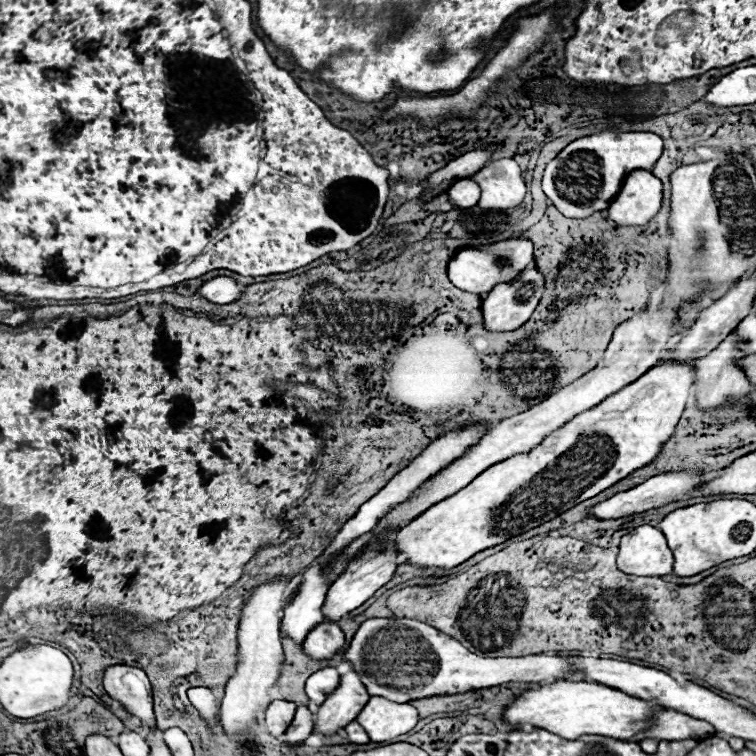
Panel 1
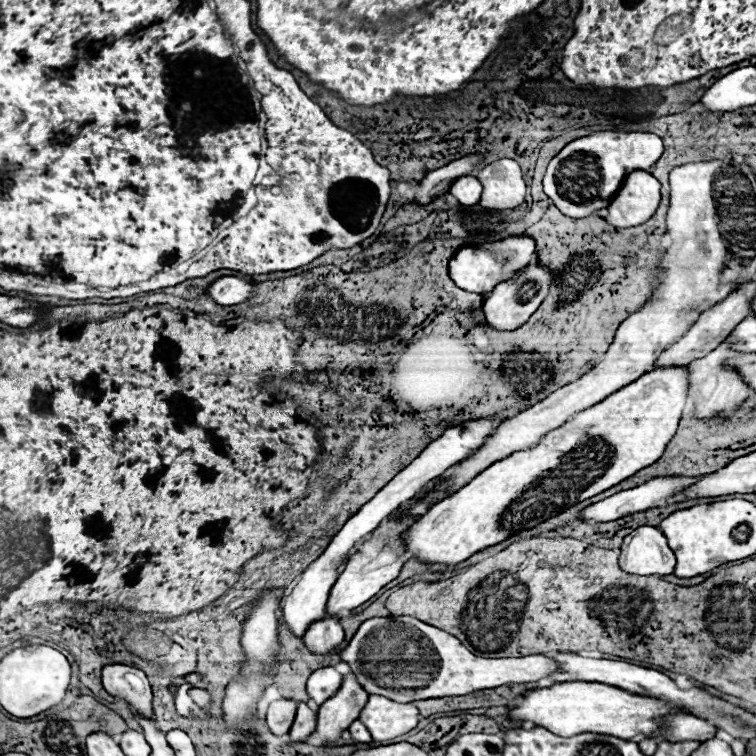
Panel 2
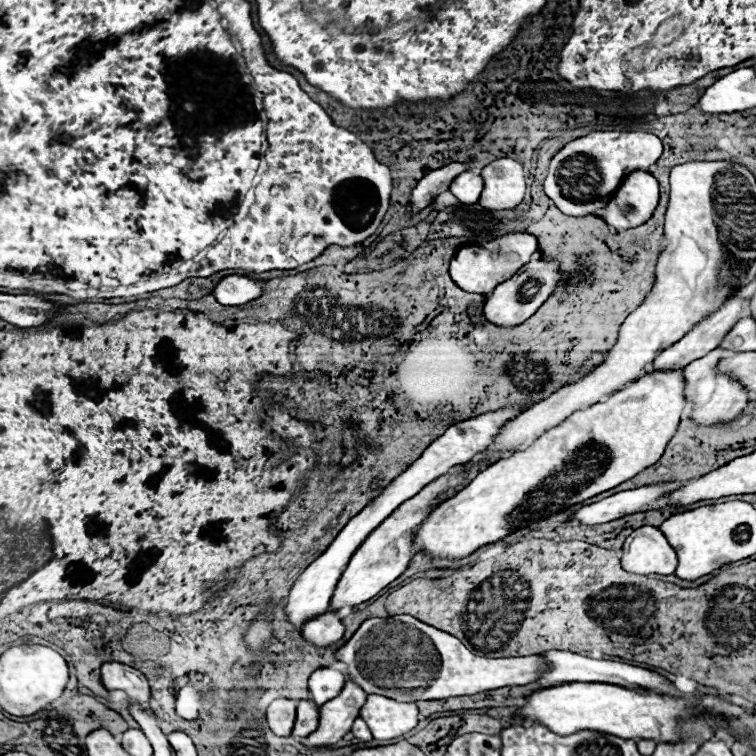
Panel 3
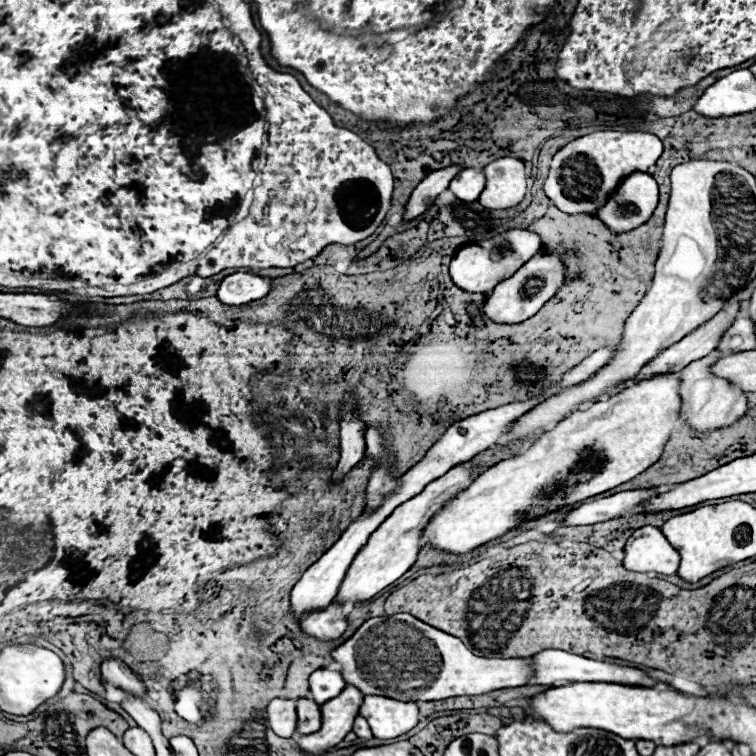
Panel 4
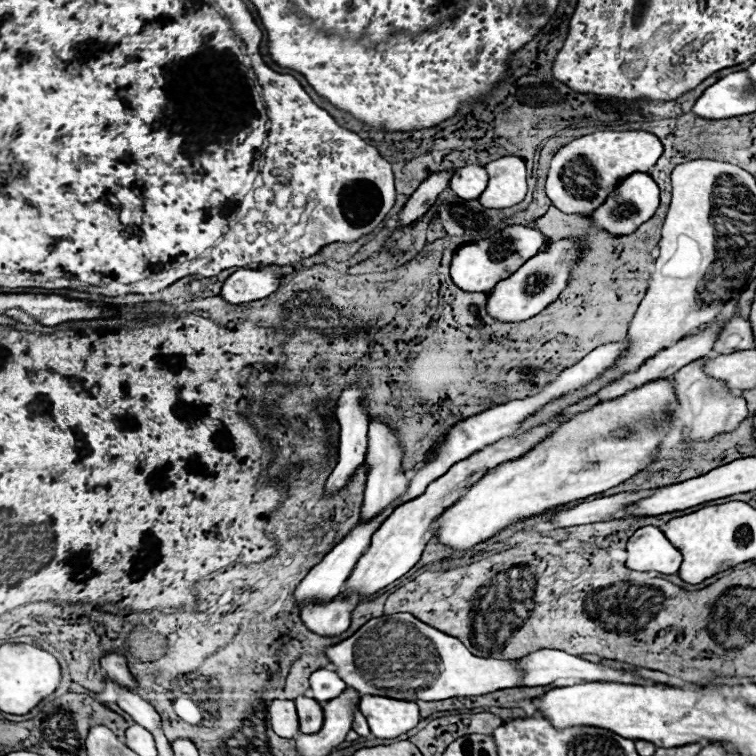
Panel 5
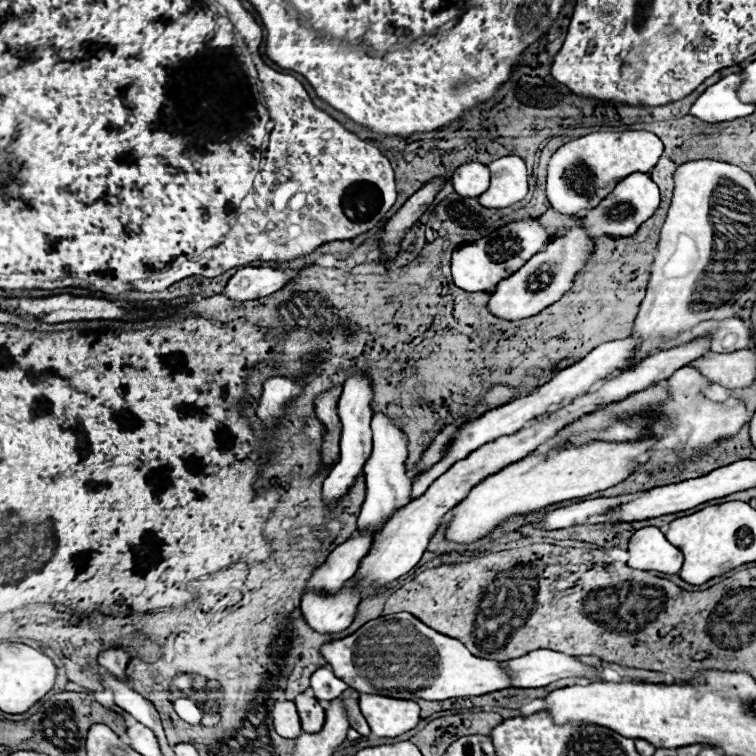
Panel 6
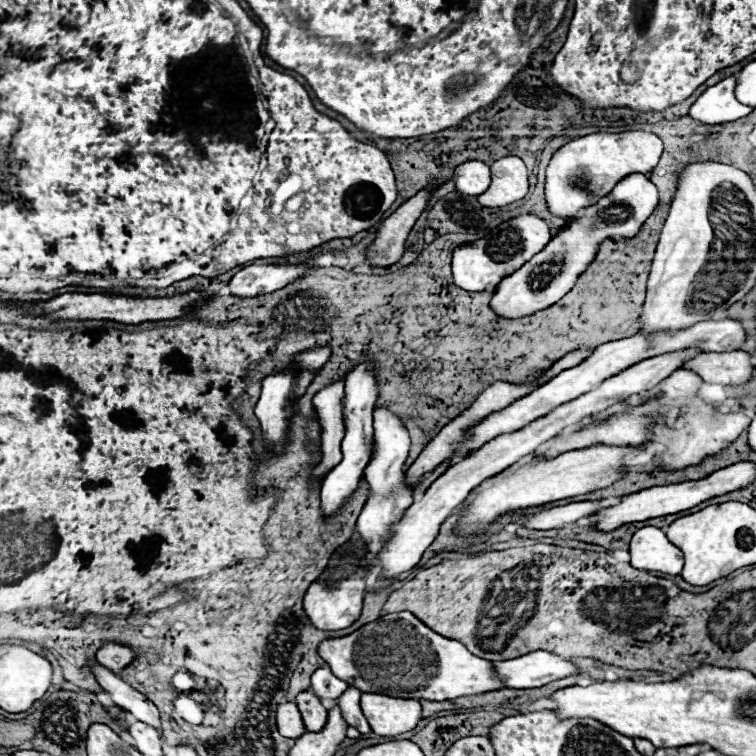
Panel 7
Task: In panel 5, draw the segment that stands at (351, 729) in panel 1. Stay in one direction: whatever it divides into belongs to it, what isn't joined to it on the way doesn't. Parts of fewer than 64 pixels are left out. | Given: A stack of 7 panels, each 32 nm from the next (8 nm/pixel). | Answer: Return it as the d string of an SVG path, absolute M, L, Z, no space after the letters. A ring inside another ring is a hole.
M356 710L354 712L354 722L352 722L352 730L356 732L356 734L360 734L362 738L370 738L370 728L368 728L368 724L366 724L366 720L364 720L364 716Z

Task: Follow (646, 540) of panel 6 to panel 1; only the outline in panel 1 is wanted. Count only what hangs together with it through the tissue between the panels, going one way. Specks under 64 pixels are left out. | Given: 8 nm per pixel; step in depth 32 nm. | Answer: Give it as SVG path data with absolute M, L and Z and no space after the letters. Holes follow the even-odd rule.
M644 524L622 536L616 566L634 576L666 576L672 572L672 552L668 552L664 534Z

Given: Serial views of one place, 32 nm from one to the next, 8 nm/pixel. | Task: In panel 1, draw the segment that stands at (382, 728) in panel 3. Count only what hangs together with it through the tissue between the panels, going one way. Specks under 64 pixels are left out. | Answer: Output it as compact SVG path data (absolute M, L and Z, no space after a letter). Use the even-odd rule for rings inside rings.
M372 696L356 716L372 742L386 742L410 732L418 724L418 710L410 704L396 704L382 696Z

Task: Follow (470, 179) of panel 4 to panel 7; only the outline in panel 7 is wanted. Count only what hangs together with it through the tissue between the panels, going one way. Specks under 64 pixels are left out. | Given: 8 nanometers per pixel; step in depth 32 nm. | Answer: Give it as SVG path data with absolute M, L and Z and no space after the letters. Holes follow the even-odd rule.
M470 160L456 168L452 180L456 184L456 190L462 194L480 196L490 184L490 166L480 160Z

